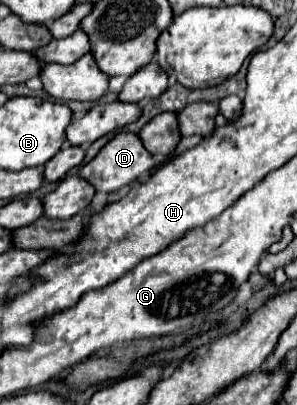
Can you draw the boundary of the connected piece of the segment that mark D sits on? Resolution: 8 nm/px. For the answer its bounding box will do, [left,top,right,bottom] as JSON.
[79,132,153,192]

